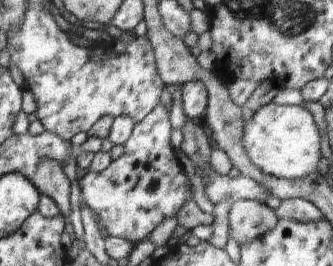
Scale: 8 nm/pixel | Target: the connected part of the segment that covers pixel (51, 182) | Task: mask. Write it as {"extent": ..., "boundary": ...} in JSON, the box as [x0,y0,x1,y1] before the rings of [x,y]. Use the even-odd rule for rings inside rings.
{"extent":[29,158,73,222],"boundary":[[[42,158],[36,166],[36,172],[29,180],[36,186],[39,193],[52,198],[60,215],[66,222],[70,222],[70,214],[73,211],[70,201],[71,183],[60,164],[52,158]]]}

